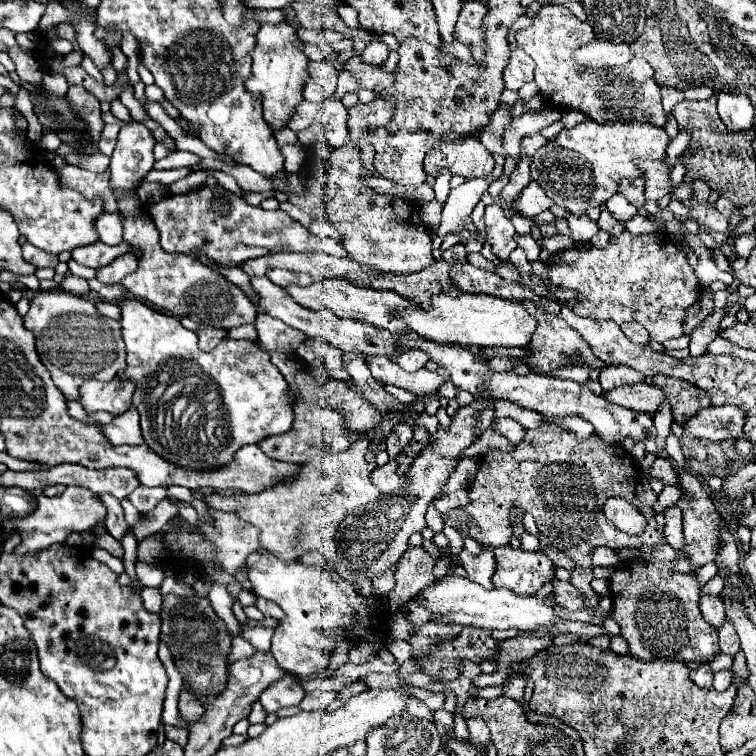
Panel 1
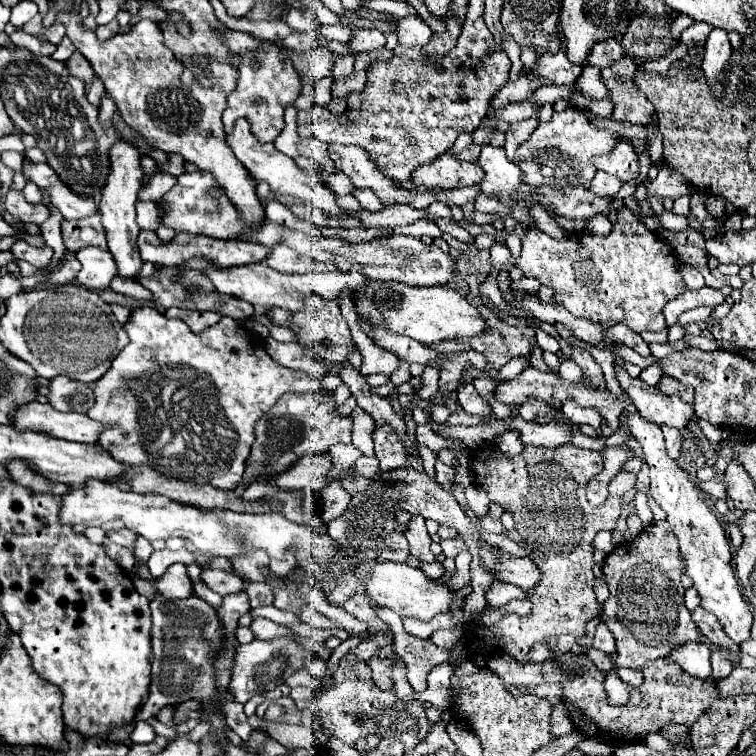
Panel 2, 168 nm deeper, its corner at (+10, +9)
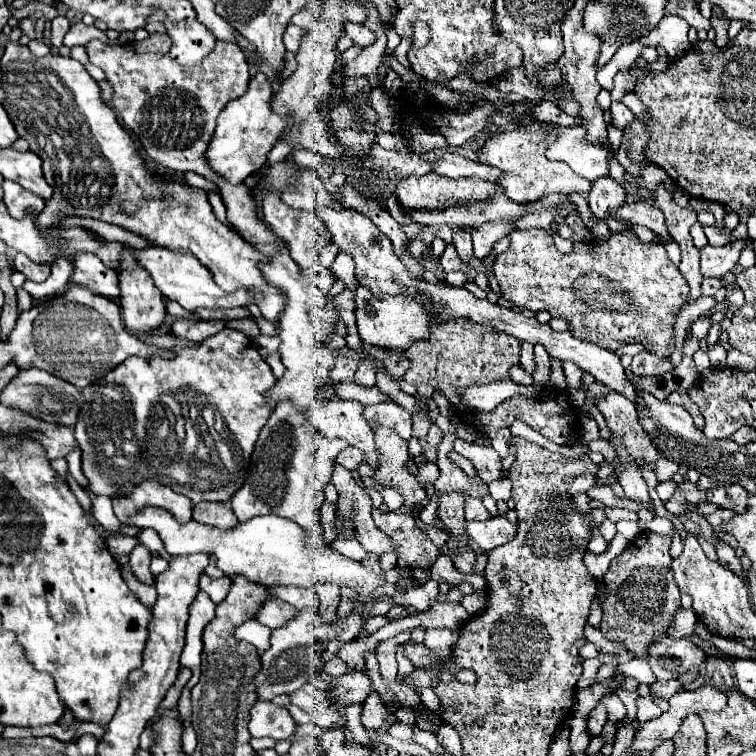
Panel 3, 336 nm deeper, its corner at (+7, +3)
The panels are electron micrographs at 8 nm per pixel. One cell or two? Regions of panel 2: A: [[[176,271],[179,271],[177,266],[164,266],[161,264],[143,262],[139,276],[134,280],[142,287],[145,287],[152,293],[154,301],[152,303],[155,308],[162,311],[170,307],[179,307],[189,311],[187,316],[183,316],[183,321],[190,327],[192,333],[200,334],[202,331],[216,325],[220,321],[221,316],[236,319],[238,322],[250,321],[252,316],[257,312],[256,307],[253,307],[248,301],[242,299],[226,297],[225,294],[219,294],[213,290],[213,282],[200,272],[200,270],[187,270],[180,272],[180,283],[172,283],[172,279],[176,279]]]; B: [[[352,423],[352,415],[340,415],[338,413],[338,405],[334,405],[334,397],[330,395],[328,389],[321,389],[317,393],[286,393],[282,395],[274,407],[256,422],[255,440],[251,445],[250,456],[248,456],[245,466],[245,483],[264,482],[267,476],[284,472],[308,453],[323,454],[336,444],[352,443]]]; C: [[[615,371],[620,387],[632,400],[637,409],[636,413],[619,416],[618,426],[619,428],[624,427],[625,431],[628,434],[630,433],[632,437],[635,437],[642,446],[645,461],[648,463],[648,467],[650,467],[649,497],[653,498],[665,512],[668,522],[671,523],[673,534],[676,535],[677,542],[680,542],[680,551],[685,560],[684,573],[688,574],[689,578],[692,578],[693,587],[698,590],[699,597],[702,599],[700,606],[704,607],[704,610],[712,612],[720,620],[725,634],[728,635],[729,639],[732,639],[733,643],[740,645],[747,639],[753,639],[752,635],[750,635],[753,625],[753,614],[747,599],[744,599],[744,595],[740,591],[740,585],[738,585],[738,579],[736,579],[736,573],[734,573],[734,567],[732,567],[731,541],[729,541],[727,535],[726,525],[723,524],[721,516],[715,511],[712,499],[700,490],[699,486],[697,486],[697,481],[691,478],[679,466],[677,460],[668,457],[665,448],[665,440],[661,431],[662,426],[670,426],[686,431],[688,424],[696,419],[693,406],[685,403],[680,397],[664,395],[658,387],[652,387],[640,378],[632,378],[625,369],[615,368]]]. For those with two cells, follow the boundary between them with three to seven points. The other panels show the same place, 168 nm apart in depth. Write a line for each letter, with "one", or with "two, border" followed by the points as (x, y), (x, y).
A: two, border (189, 311), (214, 310), (220, 316)
B: one
C: two, border (637, 411), (655, 422), (660, 428)

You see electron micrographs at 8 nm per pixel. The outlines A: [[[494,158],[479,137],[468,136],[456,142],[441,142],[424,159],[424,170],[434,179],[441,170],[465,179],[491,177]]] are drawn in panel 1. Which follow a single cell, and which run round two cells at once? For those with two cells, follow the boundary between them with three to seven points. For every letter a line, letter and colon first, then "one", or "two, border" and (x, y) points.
A: one

